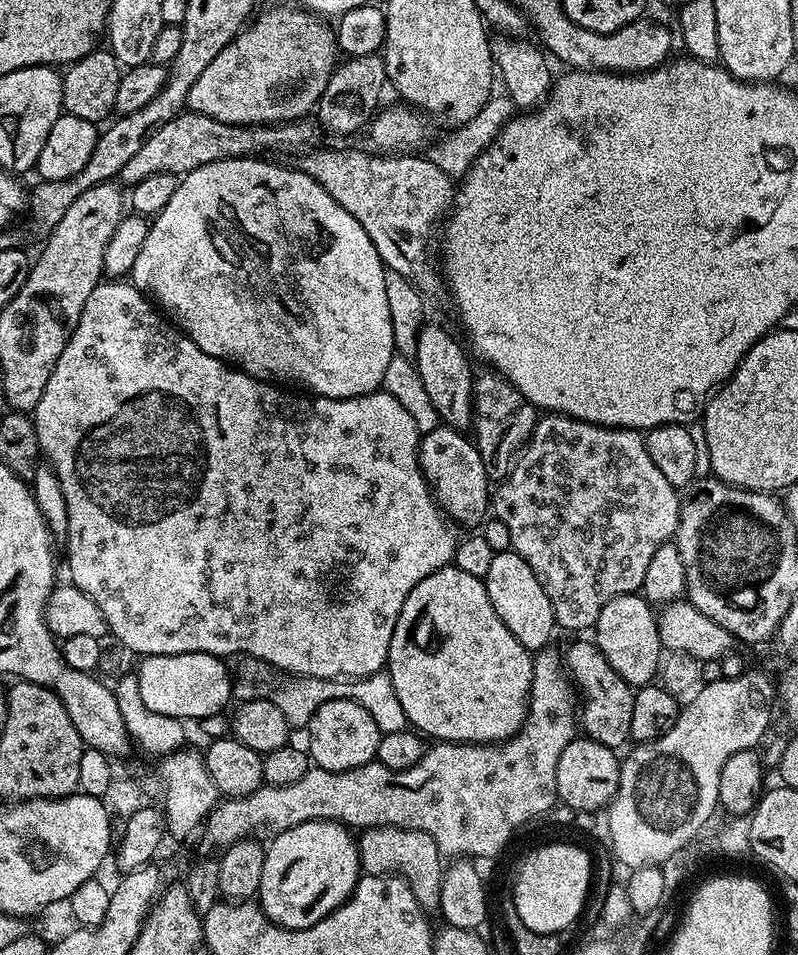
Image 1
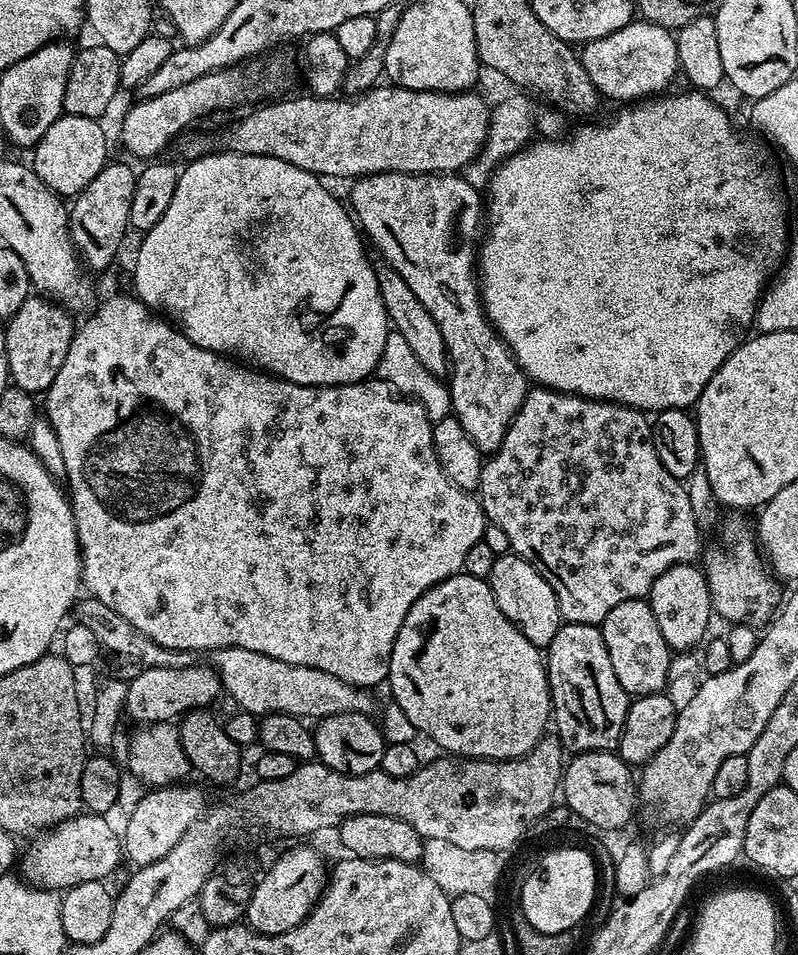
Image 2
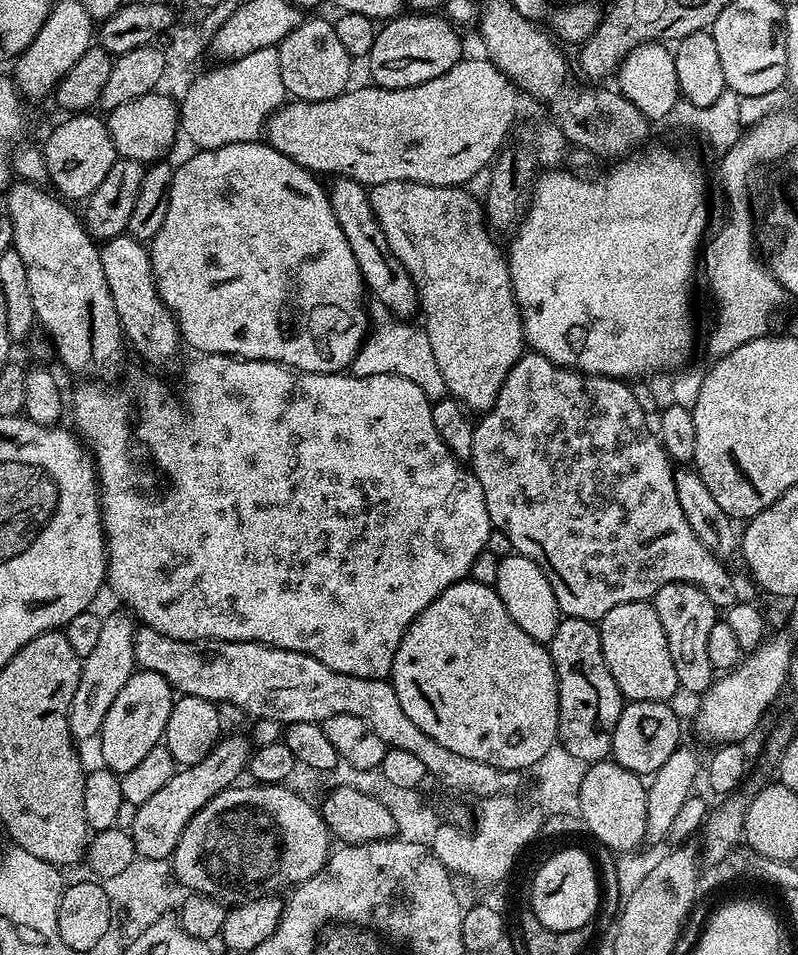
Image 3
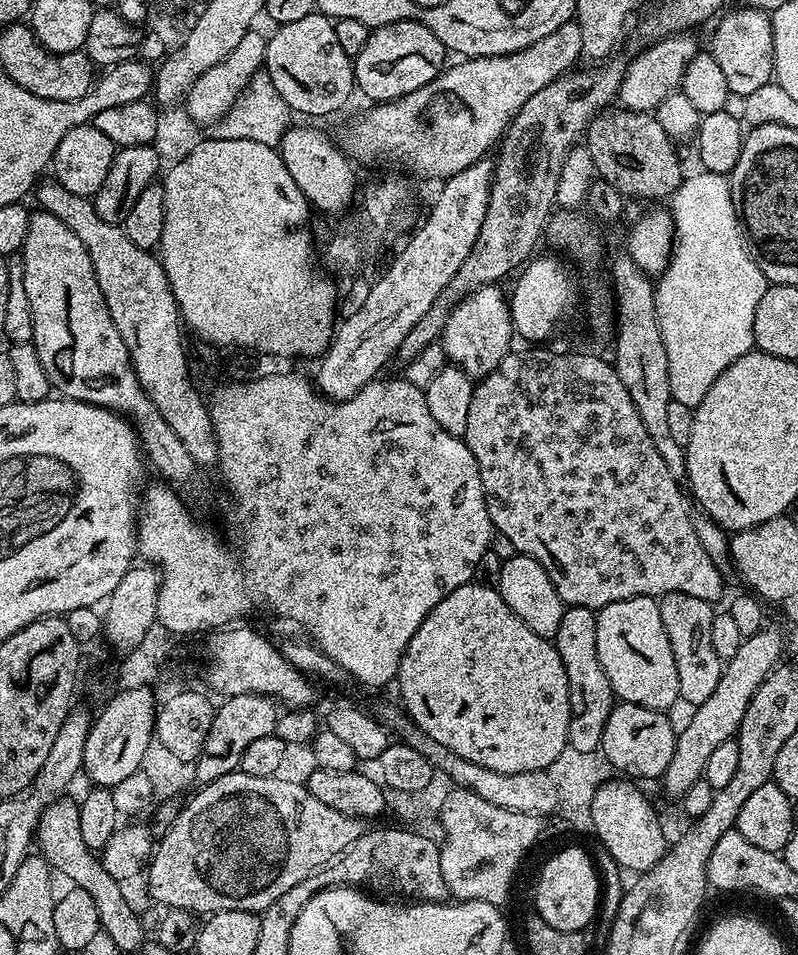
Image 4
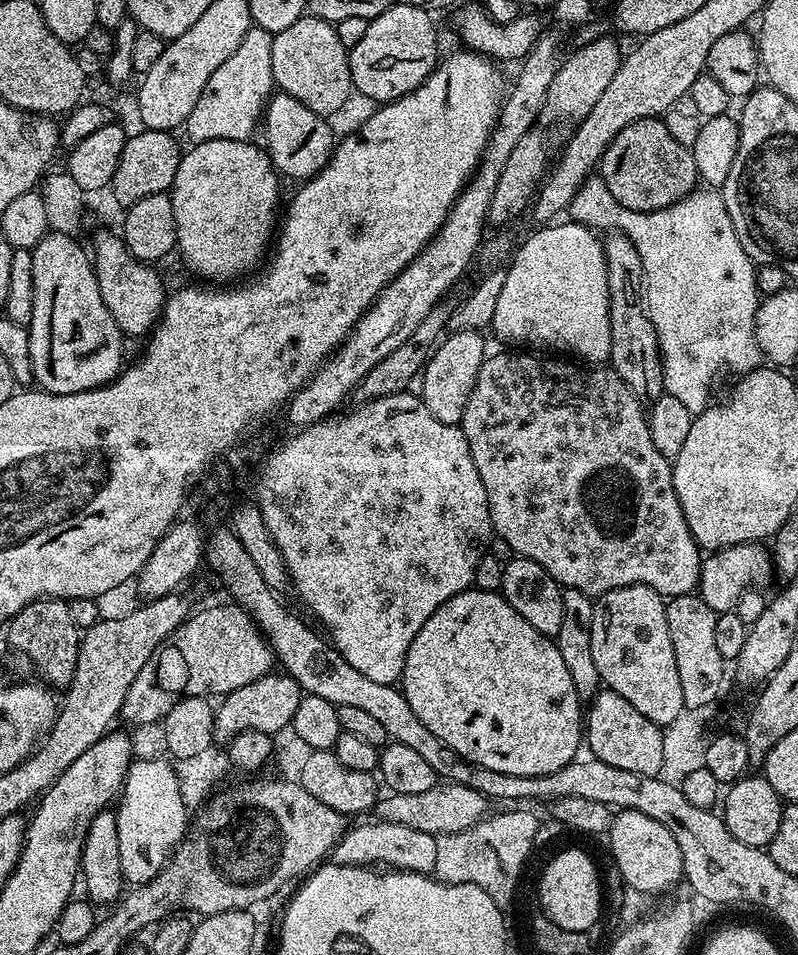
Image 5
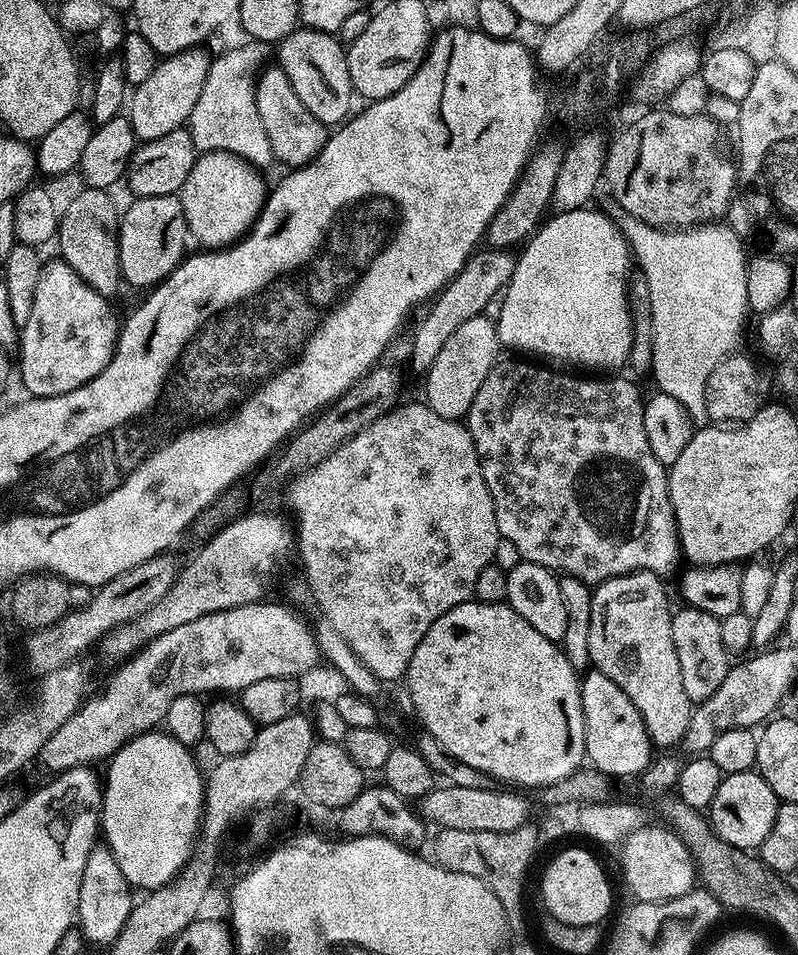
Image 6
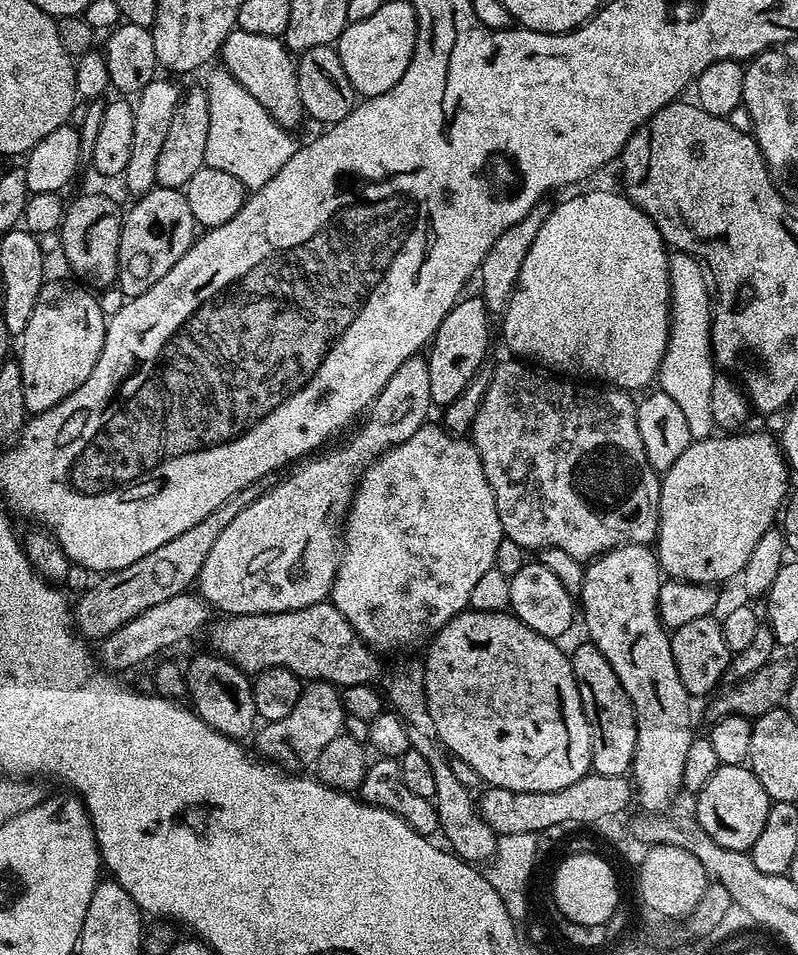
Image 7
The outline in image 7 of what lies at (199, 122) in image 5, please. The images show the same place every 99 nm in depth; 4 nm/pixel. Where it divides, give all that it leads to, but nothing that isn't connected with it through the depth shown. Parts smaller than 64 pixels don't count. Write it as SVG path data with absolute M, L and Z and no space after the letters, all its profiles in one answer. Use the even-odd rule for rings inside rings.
M216 66L208 76L206 103L210 126L206 130L205 168L226 170L226 174L234 174L246 190L255 190L266 186L266 182L270 182L296 153L293 133L278 126L278 122L270 118L266 106L262 106L262 102L258 102L258 98L254 98L254 94L250 94L250 90L239 84L223 66Z

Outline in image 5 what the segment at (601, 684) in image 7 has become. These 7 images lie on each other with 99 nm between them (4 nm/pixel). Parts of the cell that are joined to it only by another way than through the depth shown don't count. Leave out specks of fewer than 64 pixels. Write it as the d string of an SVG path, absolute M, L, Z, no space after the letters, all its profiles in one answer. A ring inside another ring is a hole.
M607 690L597 691L596 695L591 697L589 706L586 708L586 748L589 748L591 755L595 759L606 762L610 766L618 766L618 770L630 770L630 774L642 774L643 776L658 776L662 765L662 742L663 731L661 725L650 722L622 694L609 692Z

